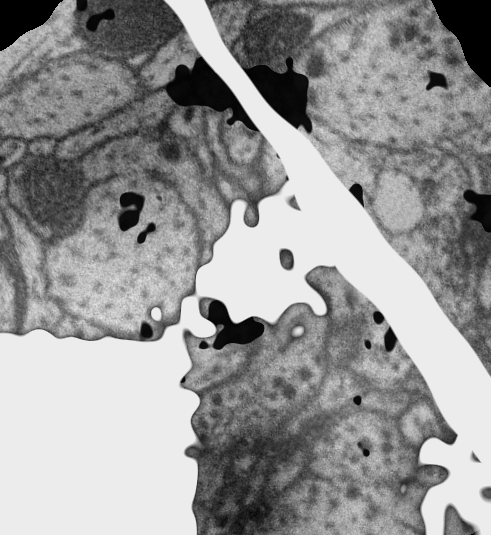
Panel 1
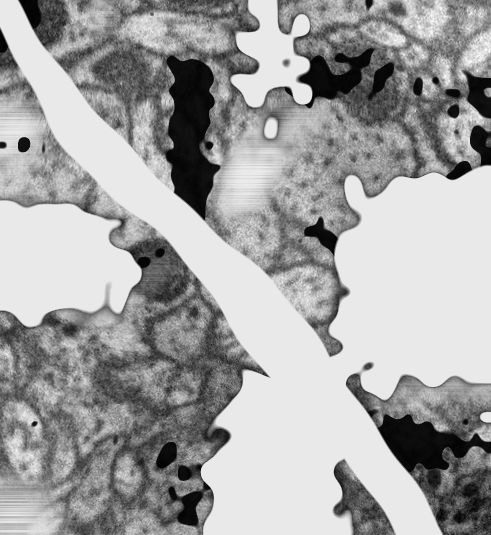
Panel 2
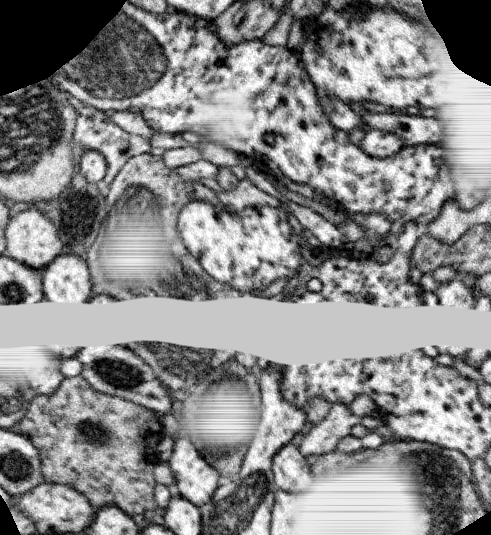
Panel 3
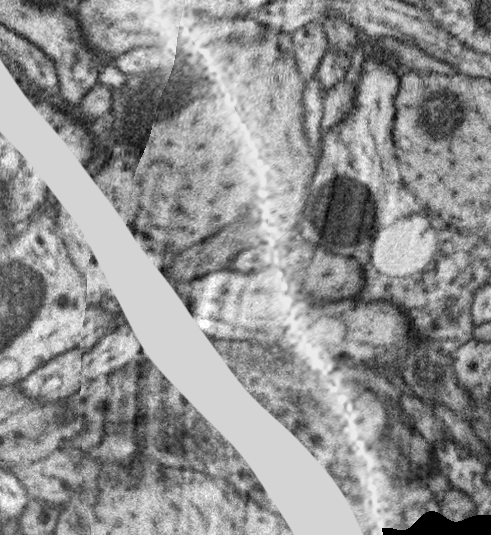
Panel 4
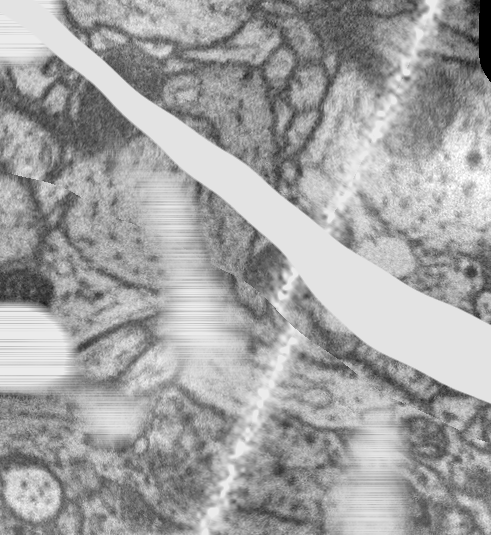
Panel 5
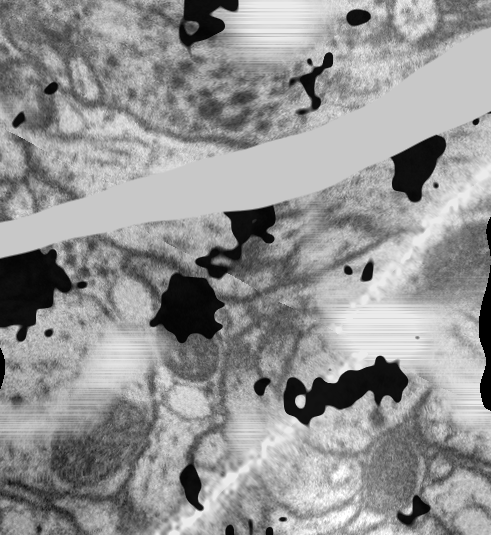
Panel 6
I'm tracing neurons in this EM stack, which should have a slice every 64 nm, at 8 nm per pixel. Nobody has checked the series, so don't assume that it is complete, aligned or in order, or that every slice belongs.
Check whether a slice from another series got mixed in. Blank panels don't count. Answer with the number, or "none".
3

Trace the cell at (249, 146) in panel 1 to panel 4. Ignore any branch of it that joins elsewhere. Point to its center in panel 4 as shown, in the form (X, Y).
(338, 100)

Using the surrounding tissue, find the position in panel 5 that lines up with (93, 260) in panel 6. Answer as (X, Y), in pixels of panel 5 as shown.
(430, 285)

